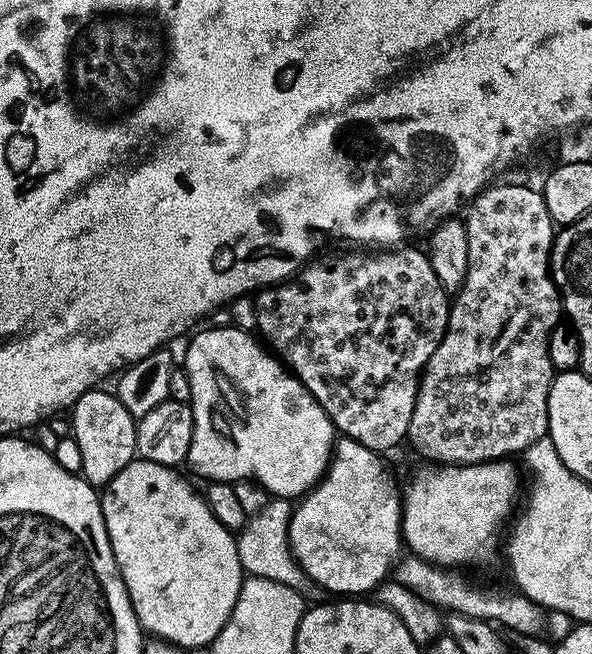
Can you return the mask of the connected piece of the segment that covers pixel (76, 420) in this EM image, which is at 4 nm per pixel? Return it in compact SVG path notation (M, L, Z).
M93 390L82 394L70 409L72 415L71 439L76 441L78 450L82 454L80 472L85 480L93 486L109 484L118 474L118 470L125 468L136 454L136 421L137 417L122 406L119 396L111 391Z

